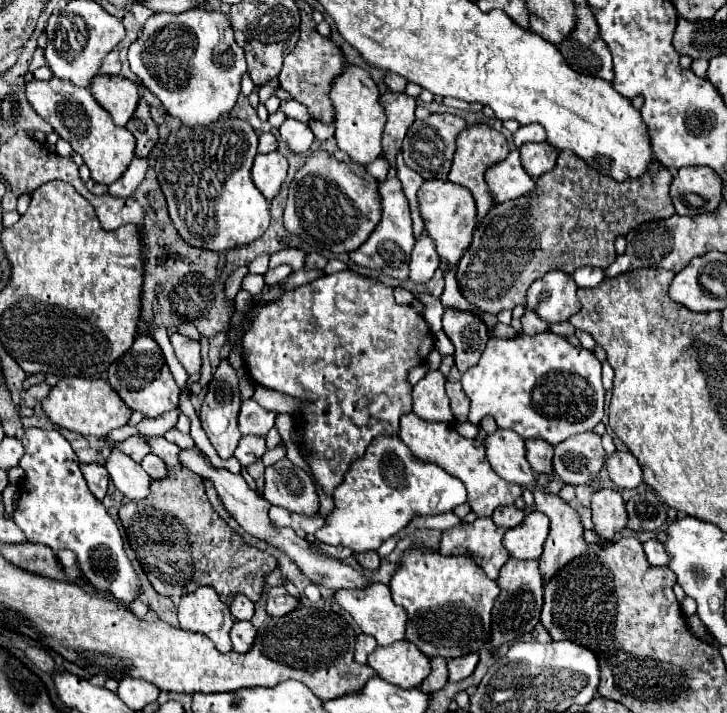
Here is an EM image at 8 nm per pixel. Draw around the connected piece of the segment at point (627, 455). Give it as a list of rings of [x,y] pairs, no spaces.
[[[617,450],[609,454],[605,458],[605,466],[607,466],[611,482],[619,488],[637,488],[643,482],[641,468],[629,450],[627,452]]]

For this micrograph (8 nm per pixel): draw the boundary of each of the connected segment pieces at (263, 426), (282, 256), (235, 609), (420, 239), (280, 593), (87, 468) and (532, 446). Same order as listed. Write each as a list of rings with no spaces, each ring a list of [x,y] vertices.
[[[253,398],[245,400],[241,404],[239,412],[239,430],[241,434],[253,434],[253,436],[267,436],[267,432],[275,424],[275,412],[263,410]]]
[[[283,248],[279,252],[275,252],[271,256],[271,262],[269,262],[269,268],[273,269],[275,266],[281,264],[289,264],[293,270],[301,270],[305,266],[305,252],[303,250],[297,250],[297,248]]]
[[[237,594],[237,596],[233,598],[233,602],[231,602],[229,608],[231,608],[231,614],[233,614],[235,620],[251,620],[253,614],[255,614],[255,608],[253,608],[253,604],[249,602],[249,598],[245,598],[245,596],[241,596],[241,594]]]
[[[427,234],[417,236],[409,264],[409,278],[417,284],[427,282],[437,268],[439,268],[439,256],[435,252],[435,244]]]
[[[285,586],[281,588],[271,588],[267,592],[267,612],[269,616],[285,616],[287,612],[295,610],[297,600],[285,590]]]
[[[85,464],[81,466],[81,472],[89,484],[89,490],[97,500],[103,500],[107,494],[107,484],[109,484],[109,474],[103,464]]]
[[[529,440],[525,442],[525,446],[527,446],[527,460],[531,468],[537,474],[546,474],[552,479],[555,476],[552,467],[553,446],[543,440]]]

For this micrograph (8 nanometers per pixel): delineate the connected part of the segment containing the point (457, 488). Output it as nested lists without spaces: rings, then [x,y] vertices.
[[[379,436],[371,442],[365,456],[353,462],[343,484],[337,486],[333,500],[335,510],[315,538],[323,544],[347,546],[359,554],[377,550],[387,538],[399,534],[417,516],[453,512],[467,502],[467,488],[441,466],[415,458],[397,436]]]

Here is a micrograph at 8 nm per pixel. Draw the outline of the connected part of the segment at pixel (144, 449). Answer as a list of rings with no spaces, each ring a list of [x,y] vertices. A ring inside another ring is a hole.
[[[131,436],[131,438],[127,438],[125,442],[117,442],[115,446],[113,446],[113,450],[123,450],[129,458],[133,458],[135,462],[141,462],[151,450],[149,450],[149,446],[147,446],[147,442],[143,440],[143,438],[137,438],[137,436]]]

